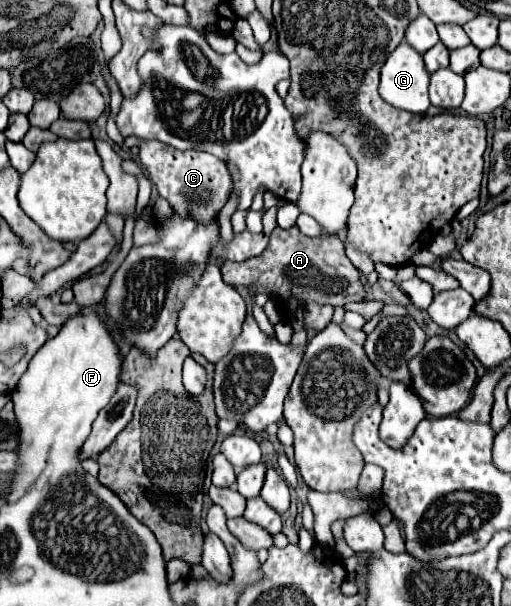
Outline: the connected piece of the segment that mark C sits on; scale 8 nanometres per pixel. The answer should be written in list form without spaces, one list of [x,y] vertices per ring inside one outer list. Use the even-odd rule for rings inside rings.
[[[141,140],[139,150],[141,150],[139,152],[141,166],[147,170],[151,182],[157,186],[159,196],[165,198],[173,210],[203,222],[211,222],[219,214],[231,192],[227,166],[219,158],[207,152],[195,152],[195,150],[183,152],[159,140]]]

